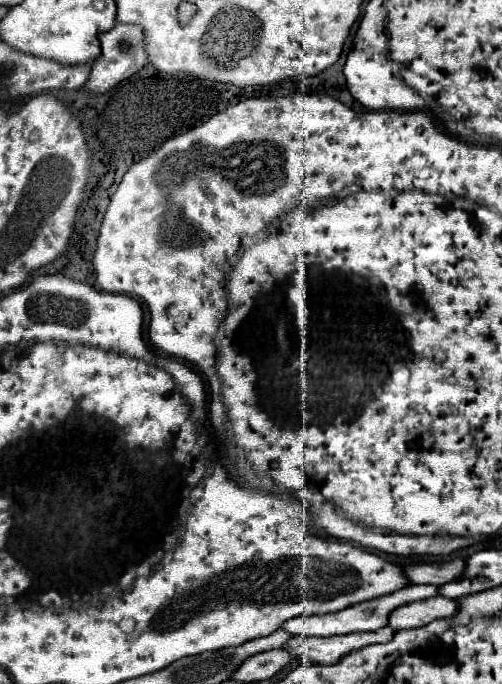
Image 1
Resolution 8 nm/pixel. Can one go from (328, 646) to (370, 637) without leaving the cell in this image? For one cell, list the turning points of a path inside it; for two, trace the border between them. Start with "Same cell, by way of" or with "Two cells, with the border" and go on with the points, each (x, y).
Same cell, by way of (338, 646)

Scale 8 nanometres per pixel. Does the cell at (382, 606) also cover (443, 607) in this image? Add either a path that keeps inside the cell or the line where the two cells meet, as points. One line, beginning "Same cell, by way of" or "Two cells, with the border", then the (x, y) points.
Two cells, with the border (388, 626), (391, 611), (394, 611), (397, 607), (405, 606), (407, 603), (422, 601), (423, 599), (430, 599), (436, 597), (439, 593)

